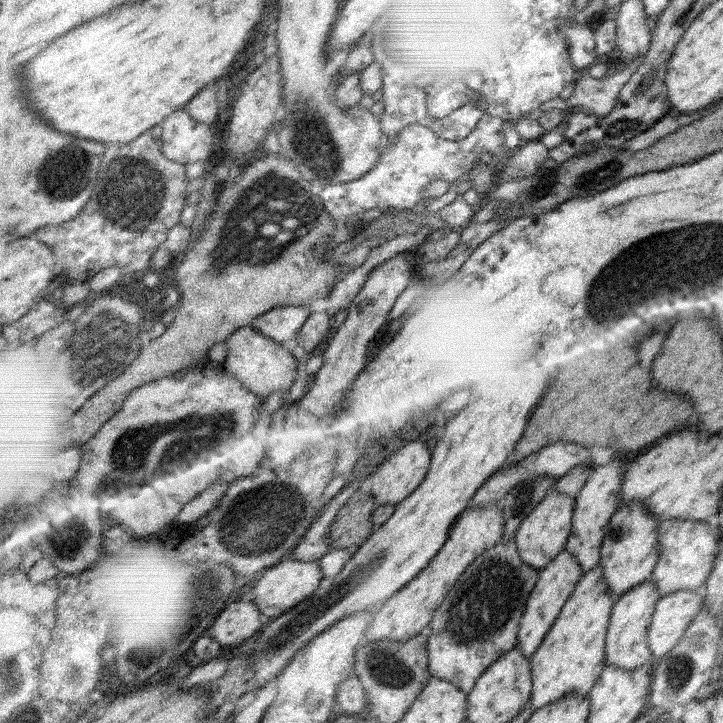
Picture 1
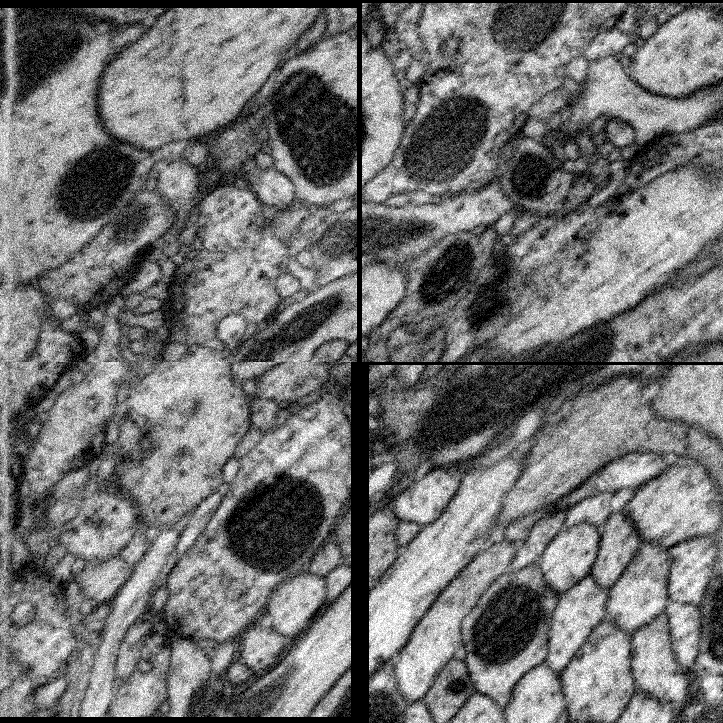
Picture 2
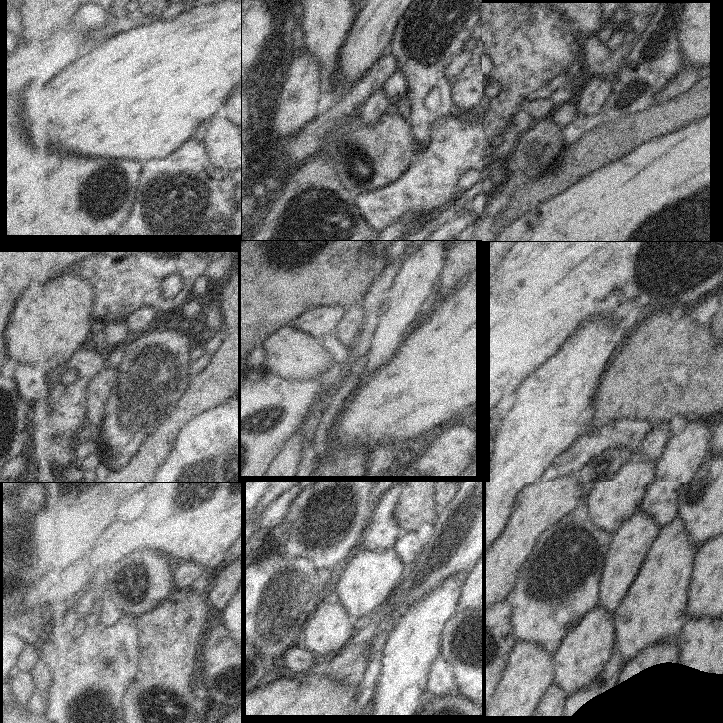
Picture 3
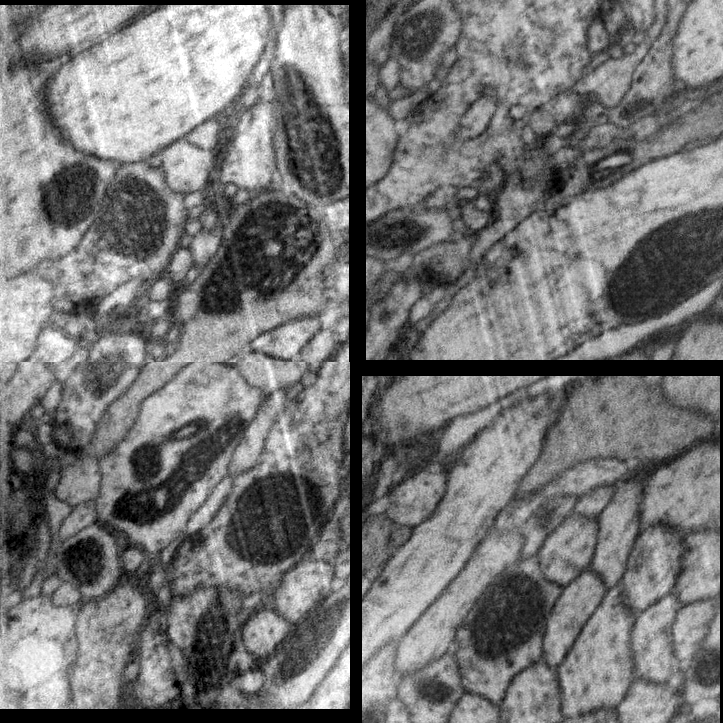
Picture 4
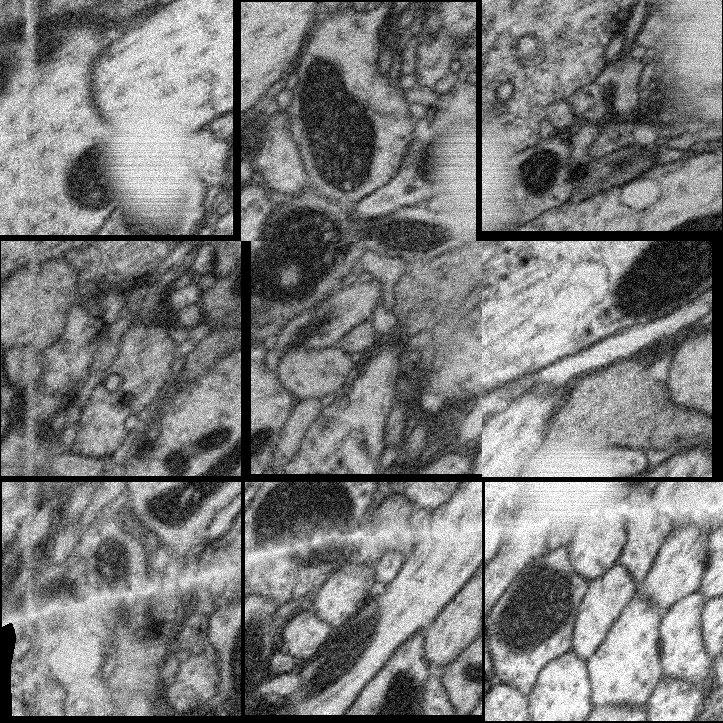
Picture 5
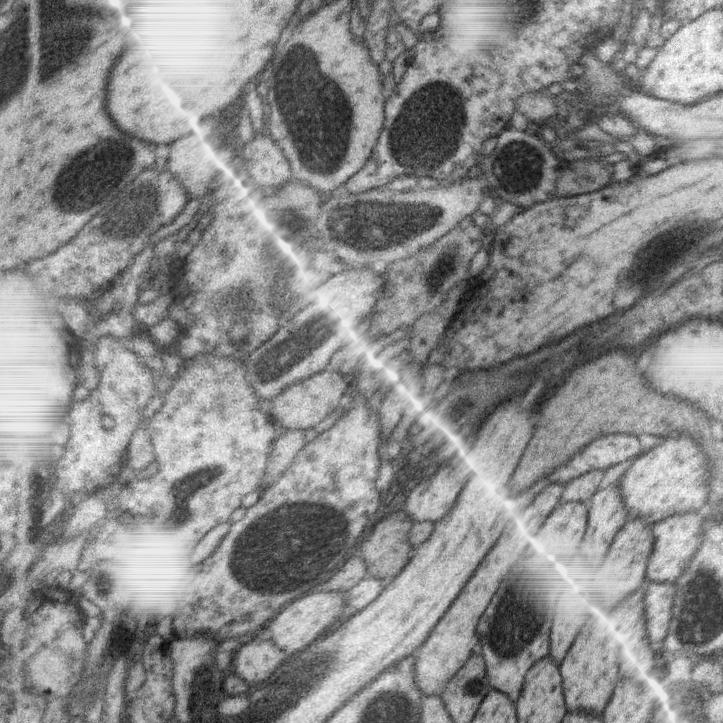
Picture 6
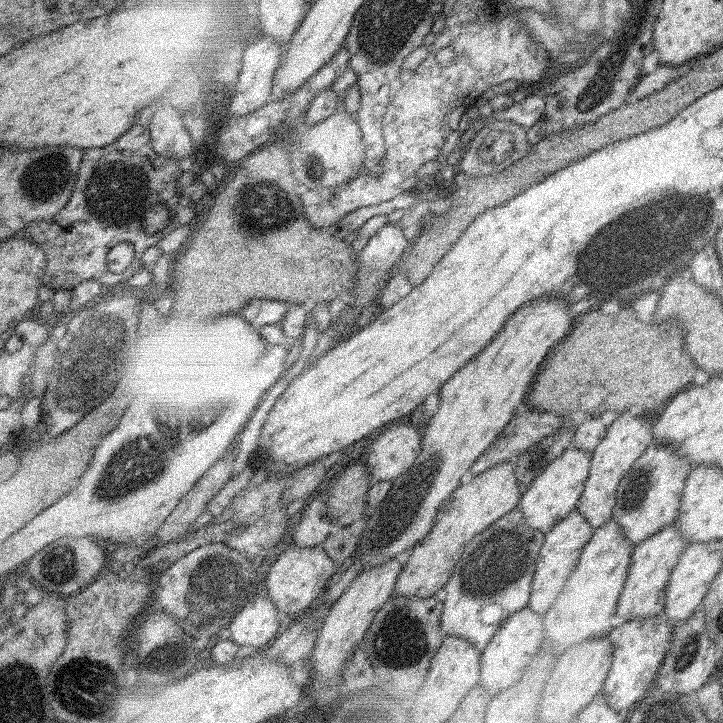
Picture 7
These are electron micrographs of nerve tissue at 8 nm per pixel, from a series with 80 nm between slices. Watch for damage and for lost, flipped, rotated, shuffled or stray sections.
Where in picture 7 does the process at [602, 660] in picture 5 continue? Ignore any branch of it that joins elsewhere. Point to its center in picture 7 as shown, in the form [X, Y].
[588, 609]

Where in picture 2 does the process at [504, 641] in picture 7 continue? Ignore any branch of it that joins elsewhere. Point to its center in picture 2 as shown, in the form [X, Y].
[536, 720]

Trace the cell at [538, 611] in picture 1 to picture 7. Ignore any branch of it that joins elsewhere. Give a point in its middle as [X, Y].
[562, 551]

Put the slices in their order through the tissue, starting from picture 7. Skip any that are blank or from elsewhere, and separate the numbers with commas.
7, 3, 1, 4, 5, 6, 2

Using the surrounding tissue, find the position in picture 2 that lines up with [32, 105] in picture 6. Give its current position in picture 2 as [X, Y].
[14, 117]

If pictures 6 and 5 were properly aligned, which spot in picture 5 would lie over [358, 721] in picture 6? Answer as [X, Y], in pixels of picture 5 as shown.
[379, 701]

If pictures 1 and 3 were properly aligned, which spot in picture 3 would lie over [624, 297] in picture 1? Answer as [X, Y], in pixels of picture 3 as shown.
[672, 267]

